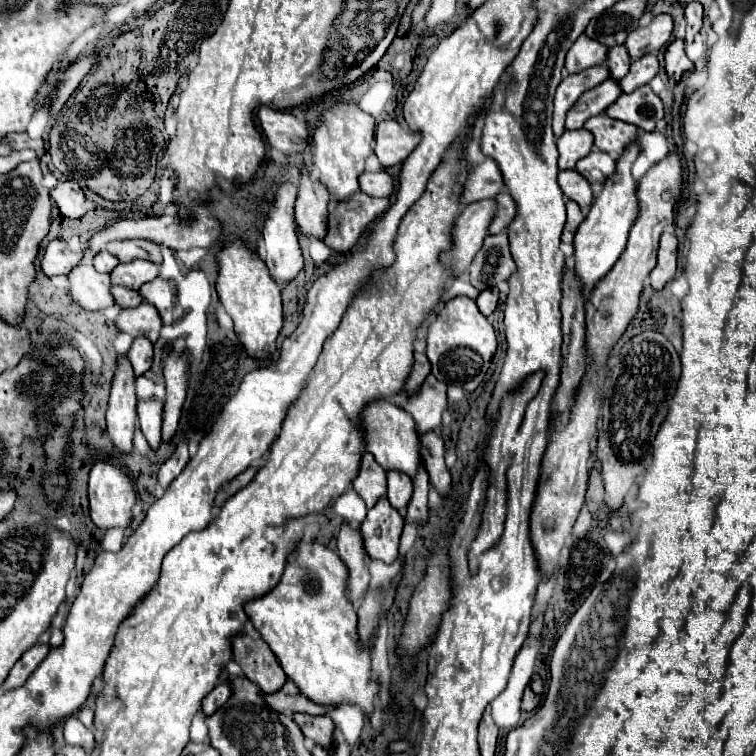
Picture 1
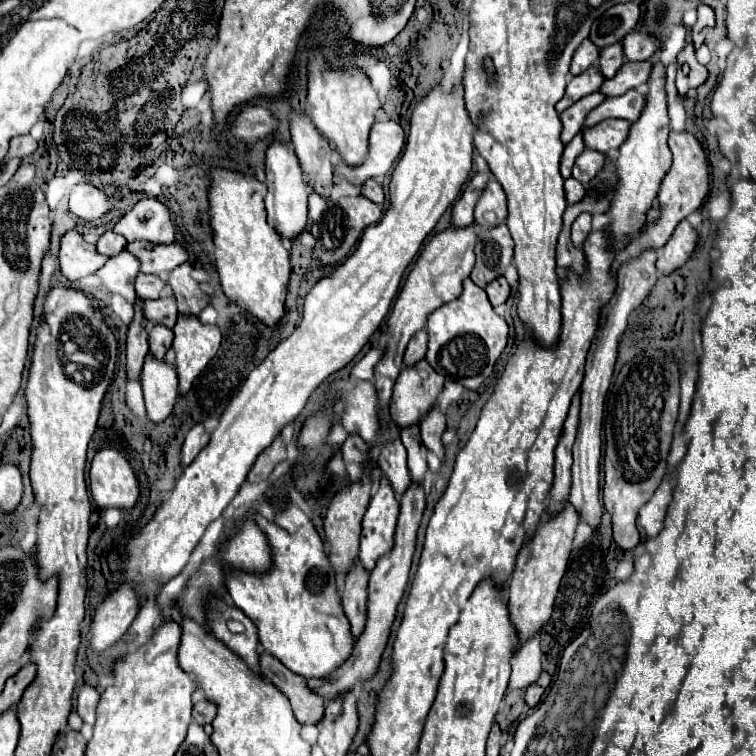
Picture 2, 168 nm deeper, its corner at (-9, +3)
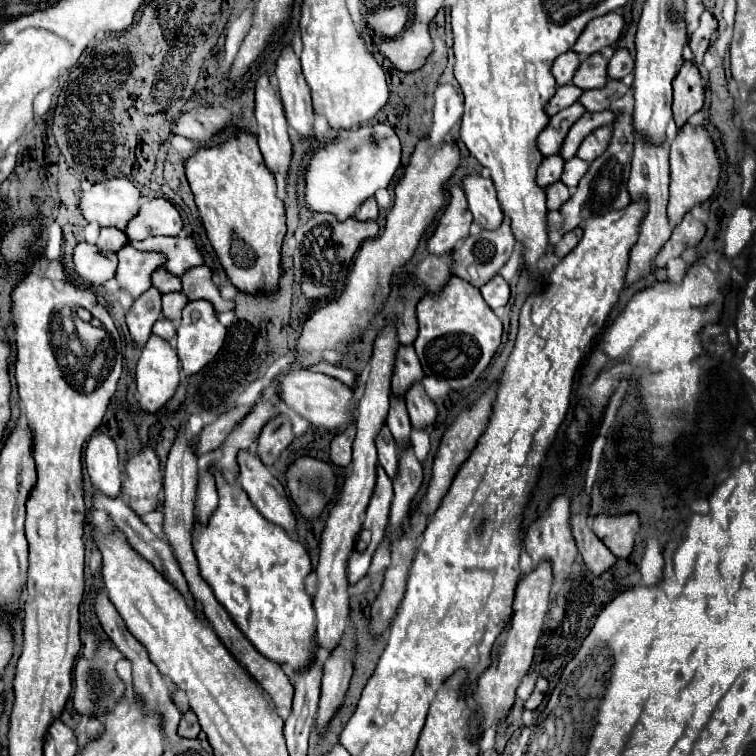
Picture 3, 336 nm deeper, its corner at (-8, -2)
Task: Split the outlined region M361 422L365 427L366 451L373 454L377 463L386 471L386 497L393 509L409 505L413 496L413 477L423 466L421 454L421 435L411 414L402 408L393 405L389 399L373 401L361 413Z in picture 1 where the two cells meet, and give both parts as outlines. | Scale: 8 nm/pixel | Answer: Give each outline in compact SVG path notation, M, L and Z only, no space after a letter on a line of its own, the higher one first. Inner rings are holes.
M384 399L373 401L370 406L366 406L361 413L361 422L366 431L366 451L373 454L377 463L385 471L403 471L413 479L420 467L423 466L421 435L413 416L404 409L393 405L389 399Z
M386 471L386 481L386 497L393 509L407 507L414 491L413 480L409 475L403 471Z

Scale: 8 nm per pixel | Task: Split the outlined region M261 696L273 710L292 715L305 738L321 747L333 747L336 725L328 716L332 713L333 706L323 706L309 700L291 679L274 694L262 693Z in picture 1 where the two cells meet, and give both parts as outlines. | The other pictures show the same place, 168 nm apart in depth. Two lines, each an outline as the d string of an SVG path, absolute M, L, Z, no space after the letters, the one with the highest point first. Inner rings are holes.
M288 679L285 686L281 690L274 692L274 694L262 693L261 696L269 706L273 707L273 710L287 715L295 713L329 715L334 709L333 706L323 706L309 700L291 679Z
M304 713L292 714L294 722L301 728L305 738L313 740L315 745L333 747L335 722L328 714L310 715Z

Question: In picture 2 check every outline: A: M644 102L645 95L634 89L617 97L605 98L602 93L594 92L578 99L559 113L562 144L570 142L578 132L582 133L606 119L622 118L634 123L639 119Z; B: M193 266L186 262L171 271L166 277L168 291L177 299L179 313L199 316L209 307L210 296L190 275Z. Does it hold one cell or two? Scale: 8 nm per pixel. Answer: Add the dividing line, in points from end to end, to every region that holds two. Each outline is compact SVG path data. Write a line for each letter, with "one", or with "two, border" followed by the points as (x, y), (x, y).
A: two, border (605, 98), (585, 117), (581, 125), (581, 131)
B: one

